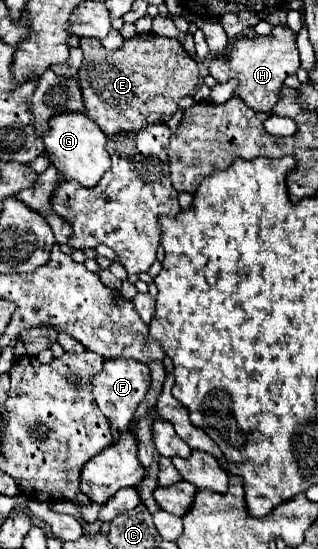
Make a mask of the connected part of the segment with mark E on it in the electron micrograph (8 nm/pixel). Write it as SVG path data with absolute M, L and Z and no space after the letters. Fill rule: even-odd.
M141 33L123 41L119 49L107 51L99 39L82 37L79 47L83 49L79 87L85 115L95 121L107 137L113 137L117 131L165 123L177 111L179 101L191 95L193 89L197 91L197 63L183 53L183 45L177 39Z

